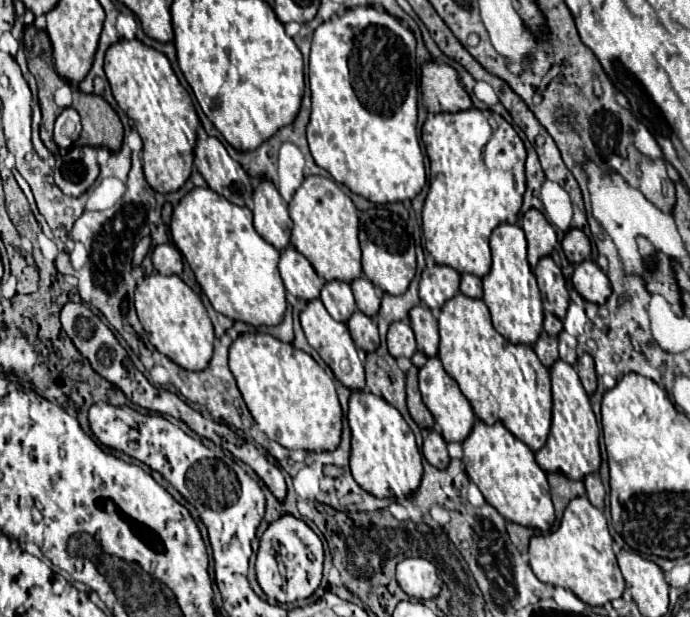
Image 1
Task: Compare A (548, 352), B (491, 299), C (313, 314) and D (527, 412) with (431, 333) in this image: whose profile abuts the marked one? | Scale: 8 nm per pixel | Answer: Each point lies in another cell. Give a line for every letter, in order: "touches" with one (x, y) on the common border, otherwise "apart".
A: apart
B: apart
C: apart
D: touches (438, 333)

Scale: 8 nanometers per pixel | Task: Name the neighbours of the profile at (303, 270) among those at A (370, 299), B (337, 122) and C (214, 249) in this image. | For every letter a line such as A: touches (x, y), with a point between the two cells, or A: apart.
A: apart
B: apart
C: touches (280, 275)

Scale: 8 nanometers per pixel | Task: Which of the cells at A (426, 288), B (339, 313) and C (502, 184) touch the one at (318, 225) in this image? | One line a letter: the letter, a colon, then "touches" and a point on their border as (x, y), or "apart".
A: apart
B: touches (339, 279)
C: apart

